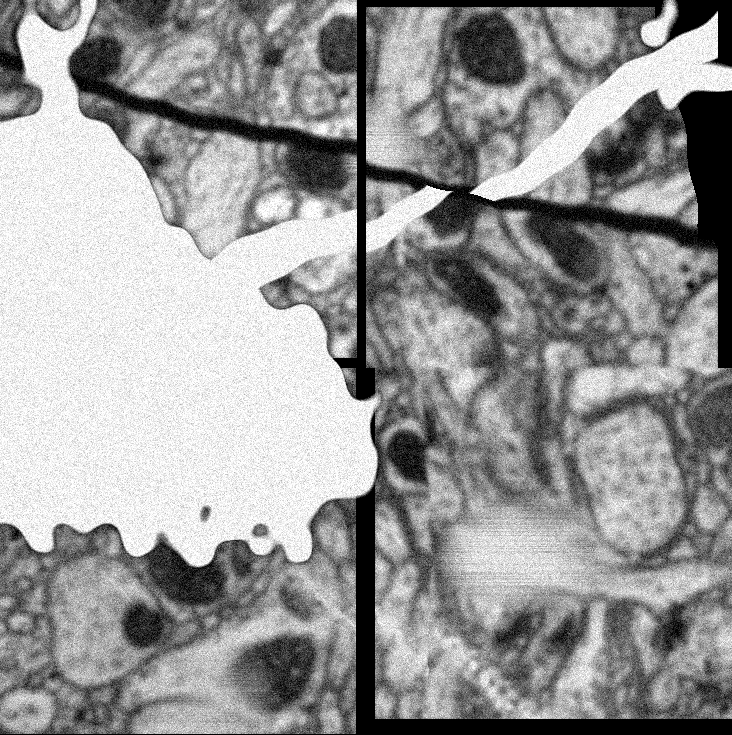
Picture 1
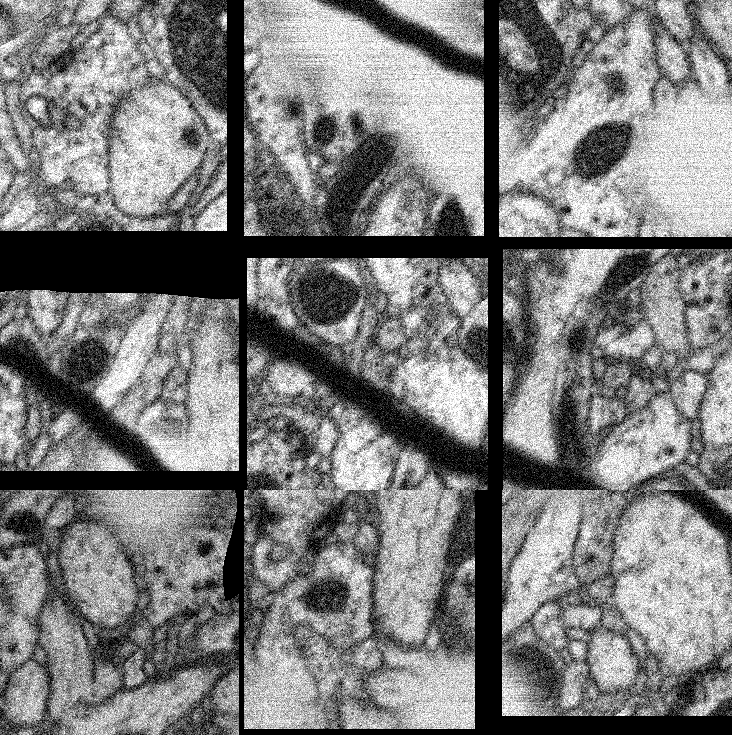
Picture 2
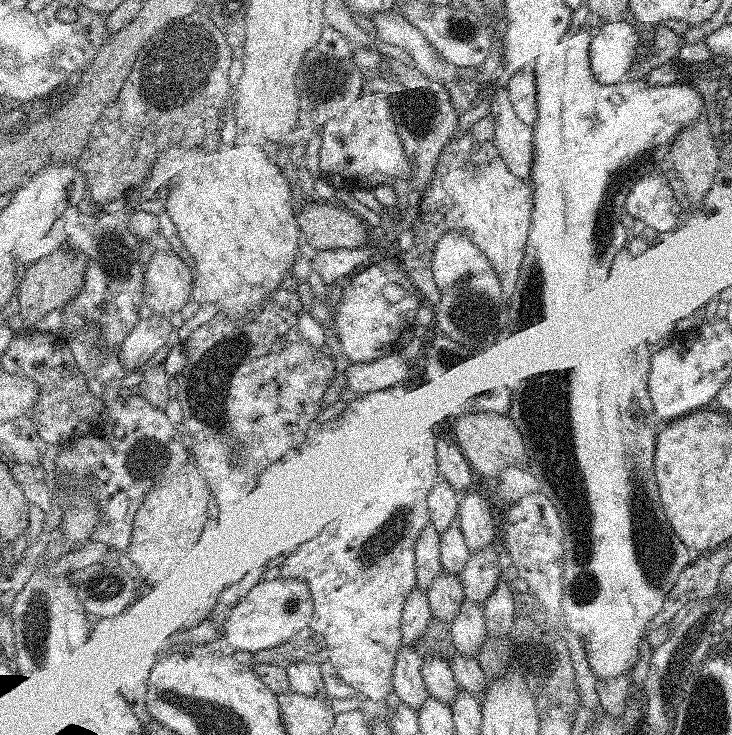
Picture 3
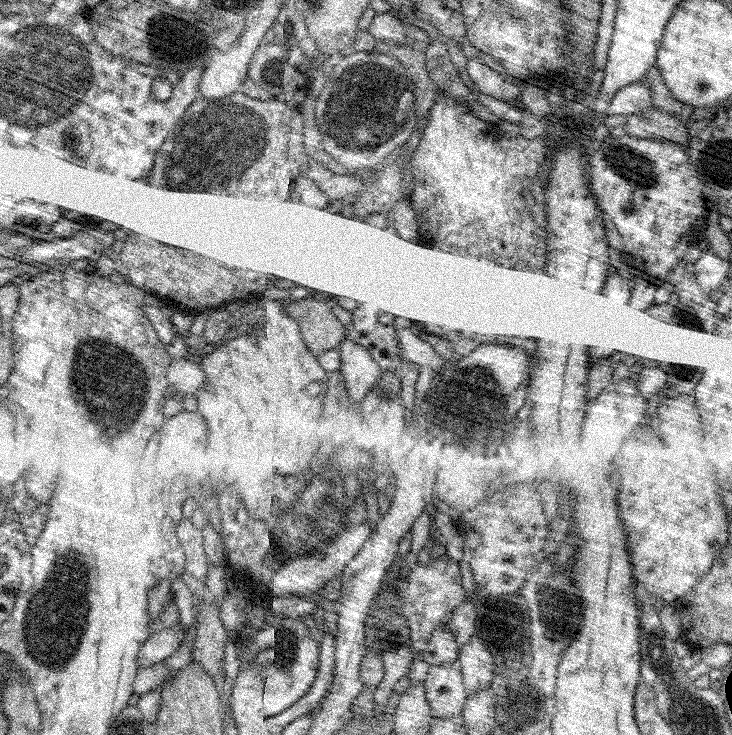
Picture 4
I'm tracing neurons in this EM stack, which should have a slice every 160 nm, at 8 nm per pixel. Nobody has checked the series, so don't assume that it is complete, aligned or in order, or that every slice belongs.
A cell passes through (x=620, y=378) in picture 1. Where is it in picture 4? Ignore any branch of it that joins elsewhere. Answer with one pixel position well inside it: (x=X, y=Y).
(x=617, y=410)

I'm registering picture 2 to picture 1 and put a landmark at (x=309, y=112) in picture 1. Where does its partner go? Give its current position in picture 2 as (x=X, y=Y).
(x=292, y=668)

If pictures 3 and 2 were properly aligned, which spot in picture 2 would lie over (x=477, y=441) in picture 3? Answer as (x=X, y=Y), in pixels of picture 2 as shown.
(x=709, y=16)

